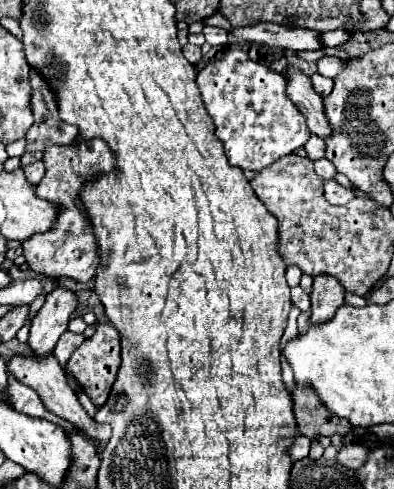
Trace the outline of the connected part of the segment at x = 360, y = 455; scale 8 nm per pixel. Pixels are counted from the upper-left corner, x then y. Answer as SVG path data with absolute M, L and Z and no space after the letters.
M354 443L350 447L340 449L336 459L338 459L338 463L344 463L350 469L360 469L366 463L366 459L368 459L368 449L364 445Z

